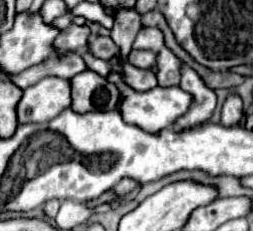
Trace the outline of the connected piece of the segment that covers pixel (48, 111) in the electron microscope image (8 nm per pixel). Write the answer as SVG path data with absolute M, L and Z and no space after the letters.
M43 77L23 91L17 107L19 123L47 123L63 109L71 107L71 81L63 77Z

